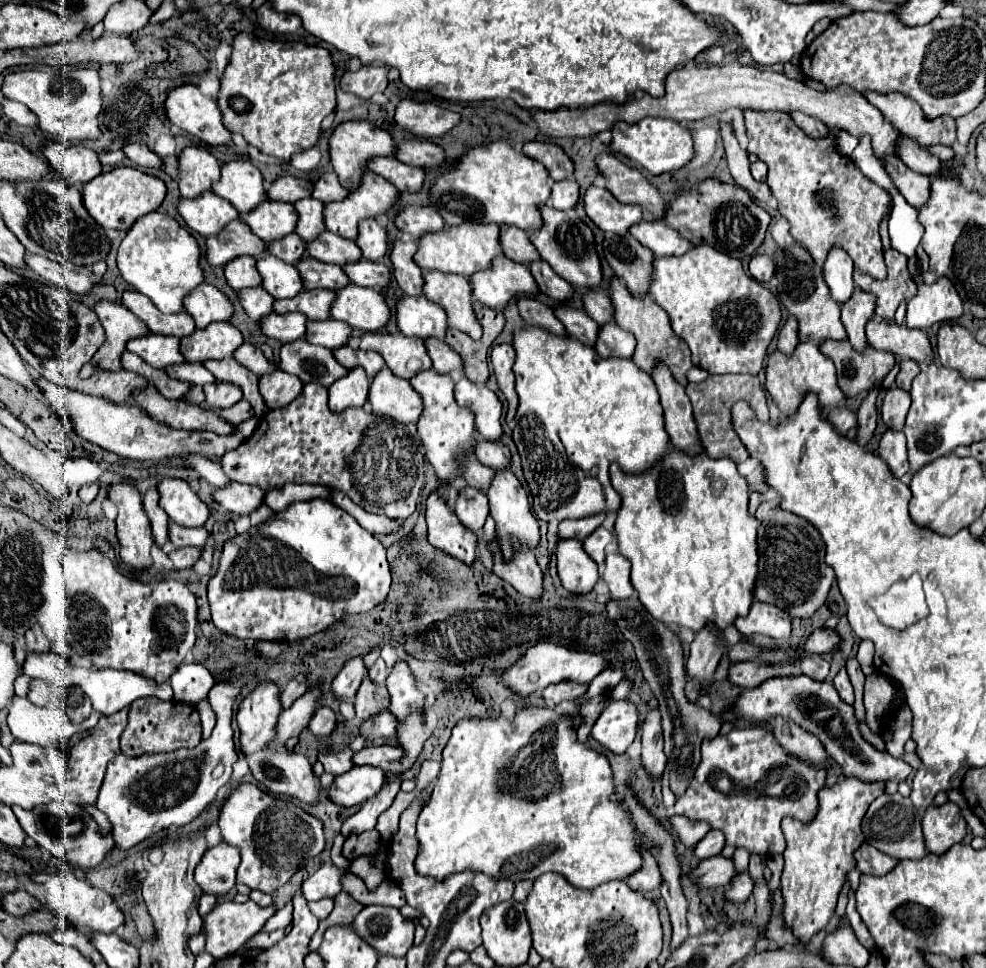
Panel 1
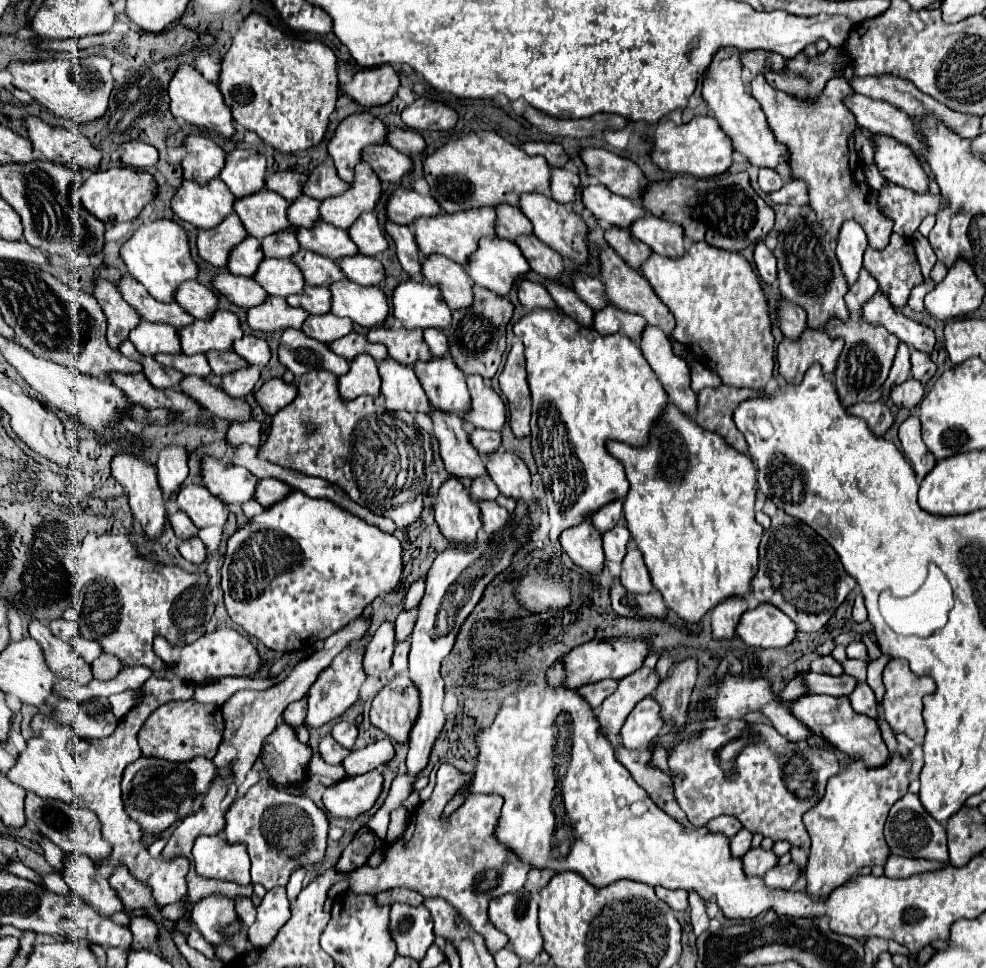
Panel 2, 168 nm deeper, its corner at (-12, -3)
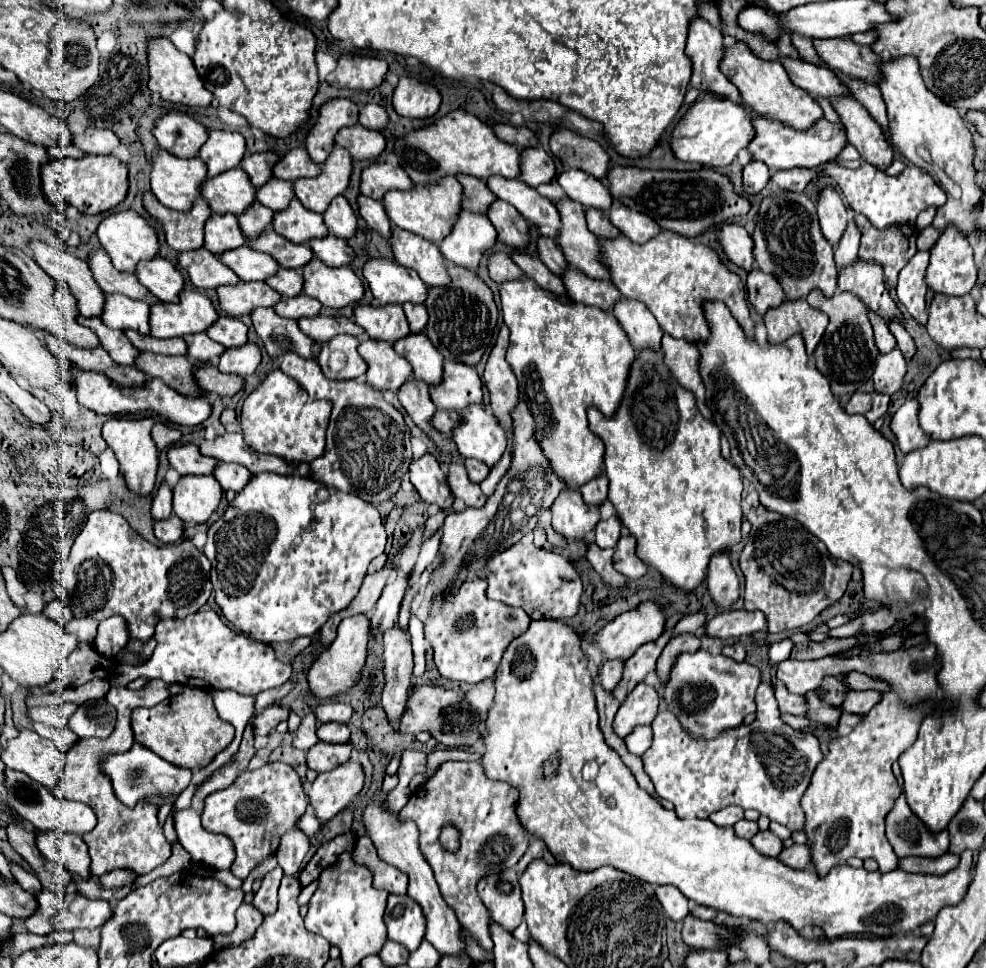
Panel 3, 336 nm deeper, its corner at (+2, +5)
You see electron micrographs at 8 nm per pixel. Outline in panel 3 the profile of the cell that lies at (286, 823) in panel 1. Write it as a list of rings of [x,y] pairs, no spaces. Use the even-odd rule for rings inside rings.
[[[271,762],[259,770],[245,770],[229,788],[209,794],[201,820],[205,830],[225,834],[233,840],[237,856],[231,872],[245,880],[263,860],[277,852],[281,836],[297,828],[307,806],[309,802],[295,768],[283,762]]]

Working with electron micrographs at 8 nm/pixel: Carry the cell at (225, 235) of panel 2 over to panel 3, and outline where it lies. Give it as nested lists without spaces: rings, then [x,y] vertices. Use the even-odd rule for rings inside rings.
[[[151,192],[145,194],[143,204],[149,210],[149,214],[161,222],[165,230],[165,240],[173,250],[187,252],[187,250],[199,250],[203,246],[205,222],[209,220],[209,216],[213,216],[209,204],[205,204],[203,198],[195,200],[189,212],[175,212],[165,208],[155,200]]]

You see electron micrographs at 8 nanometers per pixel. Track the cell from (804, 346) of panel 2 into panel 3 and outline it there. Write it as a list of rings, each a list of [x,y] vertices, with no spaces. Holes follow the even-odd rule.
[[[785,300],[781,306],[769,310],[763,318],[767,326],[767,338],[771,344],[781,344],[791,336],[801,334],[809,356],[815,352],[827,328],[827,316],[819,310],[813,310],[805,300]]]

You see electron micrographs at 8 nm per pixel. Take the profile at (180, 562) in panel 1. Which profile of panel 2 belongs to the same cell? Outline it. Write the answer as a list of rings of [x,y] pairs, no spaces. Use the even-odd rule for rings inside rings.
[[[193,536],[193,538],[185,538],[185,540],[181,540],[179,542],[179,552],[181,552],[181,556],[185,558],[185,560],[189,560],[189,562],[193,562],[193,564],[201,564],[203,560],[205,560],[205,546],[203,546],[203,542],[197,538],[197,536]]]

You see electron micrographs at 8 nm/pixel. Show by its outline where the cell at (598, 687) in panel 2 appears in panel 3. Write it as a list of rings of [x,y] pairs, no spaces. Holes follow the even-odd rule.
[[[609,660],[603,662],[597,670],[597,676],[593,678],[593,684],[601,684],[605,690],[611,690],[617,686],[617,682],[621,680],[621,670],[623,670],[623,662],[621,660]]]

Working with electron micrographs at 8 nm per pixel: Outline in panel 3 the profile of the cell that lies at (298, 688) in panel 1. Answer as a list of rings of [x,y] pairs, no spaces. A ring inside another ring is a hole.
[[[273,704],[273,706],[265,708],[261,714],[257,714],[253,718],[253,730],[259,736],[267,736],[279,722],[287,720],[287,716],[289,716],[289,710],[287,708],[279,706],[279,704]]]

